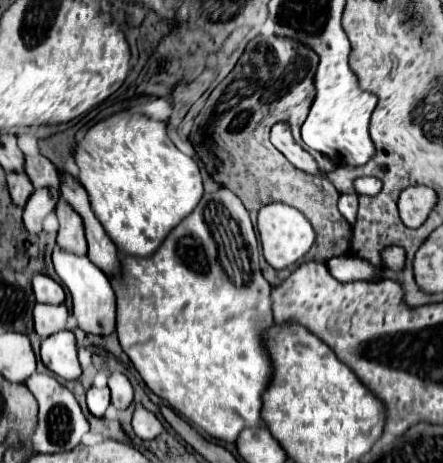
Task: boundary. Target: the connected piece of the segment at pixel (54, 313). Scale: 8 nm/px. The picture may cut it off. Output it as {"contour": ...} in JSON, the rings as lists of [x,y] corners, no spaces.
{"contour":[[[37,303],[33,307],[33,321],[35,321],[35,331],[41,339],[63,331],[67,323],[67,307],[61,305],[49,305],[49,303]]]}

